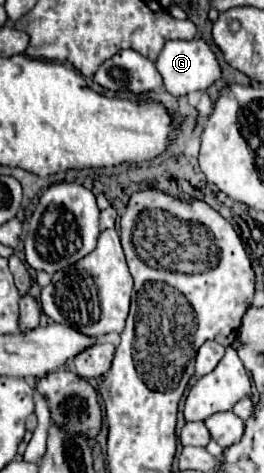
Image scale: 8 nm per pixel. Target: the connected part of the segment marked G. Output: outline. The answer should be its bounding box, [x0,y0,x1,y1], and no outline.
[155,39,221,95]

